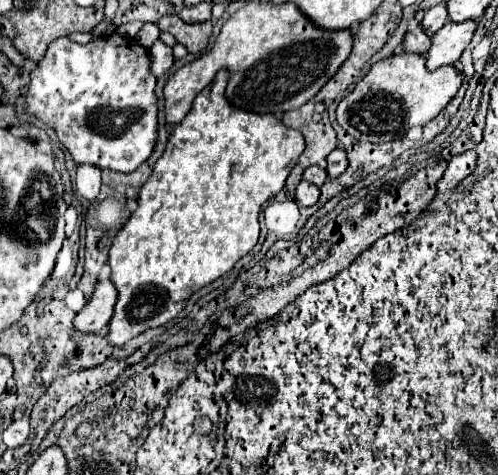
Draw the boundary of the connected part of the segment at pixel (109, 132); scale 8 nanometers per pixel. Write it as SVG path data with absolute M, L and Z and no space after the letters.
M109 34L93 38L87 44L59 38L51 42L47 54L31 72L31 86L27 92L29 112L55 128L63 146L71 152L75 164L93 164L115 172L137 170L153 152L157 144L157 78L151 72L151 52L133 38Z

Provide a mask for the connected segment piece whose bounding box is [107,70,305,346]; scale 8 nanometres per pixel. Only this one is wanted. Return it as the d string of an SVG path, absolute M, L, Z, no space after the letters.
M219 70L213 84L195 98L185 120L173 128L167 150L155 162L153 174L139 192L137 210L113 238L109 266L111 282L117 286L119 298L107 340L115 346L123 346L147 328L157 328L173 320L193 292L221 278L257 244L261 206L281 192L291 168L305 150L303 134L291 126L283 126L279 118L227 104L227 78L227 70Z

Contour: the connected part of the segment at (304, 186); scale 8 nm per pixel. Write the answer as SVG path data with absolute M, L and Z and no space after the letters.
M301 180L295 190L295 202L299 206L313 206L319 200L319 196L321 196L321 190L317 186L311 186L305 180Z

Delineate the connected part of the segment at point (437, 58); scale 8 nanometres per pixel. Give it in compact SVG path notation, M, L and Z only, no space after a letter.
M447 22L435 36L427 52L427 68L435 70L445 64L455 64L475 36L477 22Z

